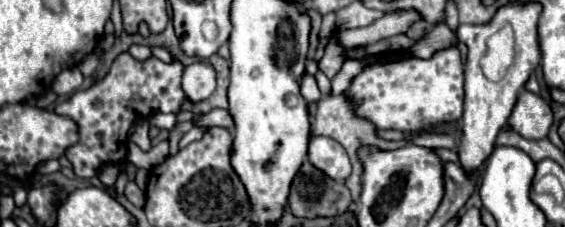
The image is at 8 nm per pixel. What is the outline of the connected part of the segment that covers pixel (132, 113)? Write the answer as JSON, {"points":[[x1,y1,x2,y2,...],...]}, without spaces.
{"points":[[122,52,102,80,60,102,54,112,70,116,80,126,78,144,66,150,66,158,72,162,74,174,78,178,92,178,98,174,102,164,122,164,126,160,128,130,136,120,146,120,154,112,180,114,182,104,186,102,186,94,180,84,182,72,184,64,178,58,172,58,172,62,162,62,156,56,134,60,128,52]]}

